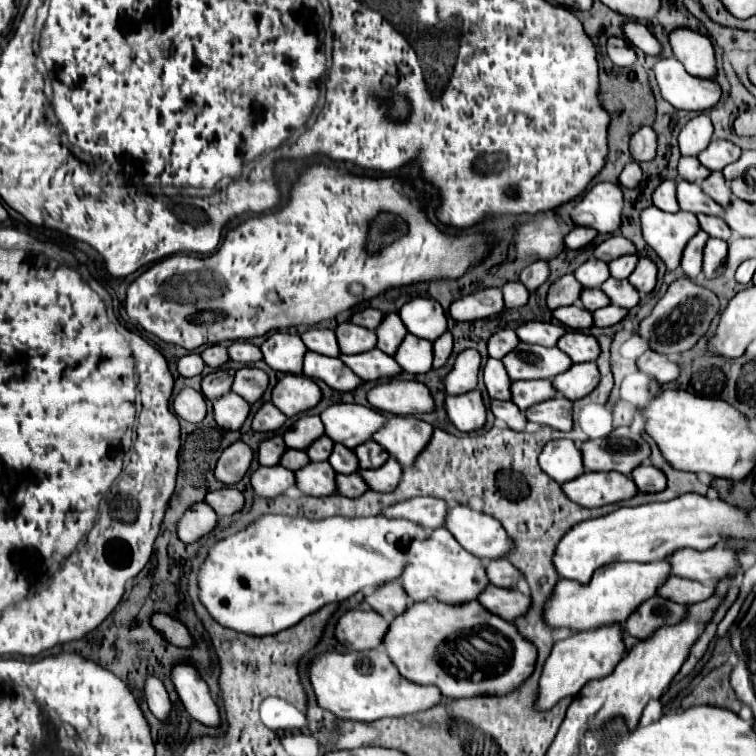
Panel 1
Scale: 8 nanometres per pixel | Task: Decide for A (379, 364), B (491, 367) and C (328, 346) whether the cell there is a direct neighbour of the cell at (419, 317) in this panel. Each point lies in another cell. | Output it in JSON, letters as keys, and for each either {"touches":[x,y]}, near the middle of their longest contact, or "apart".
{"A":"apart","B":"apart","C":"apart"}

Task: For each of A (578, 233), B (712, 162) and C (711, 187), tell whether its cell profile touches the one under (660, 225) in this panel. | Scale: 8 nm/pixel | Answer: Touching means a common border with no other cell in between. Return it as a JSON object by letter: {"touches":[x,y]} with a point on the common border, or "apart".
{"A":"apart","B":"apart","C":"apart"}

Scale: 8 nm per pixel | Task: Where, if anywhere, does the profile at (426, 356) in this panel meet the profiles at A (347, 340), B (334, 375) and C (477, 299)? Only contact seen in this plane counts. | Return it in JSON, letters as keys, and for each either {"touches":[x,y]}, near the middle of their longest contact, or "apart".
{"A":"apart","B":"apart","C":"apart"}

